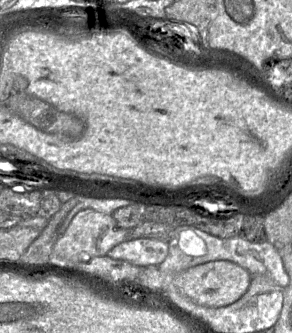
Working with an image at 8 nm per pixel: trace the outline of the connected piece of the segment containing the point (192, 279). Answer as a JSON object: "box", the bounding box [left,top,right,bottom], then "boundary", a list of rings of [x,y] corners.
{"box":[173,260,251,308],"boundary":[[[215,260],[196,265],[177,274],[173,279],[173,284],[195,304],[217,308],[239,300],[248,290],[251,279],[251,274],[236,263]]]}

